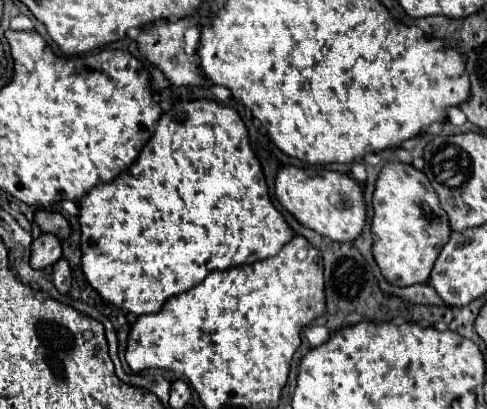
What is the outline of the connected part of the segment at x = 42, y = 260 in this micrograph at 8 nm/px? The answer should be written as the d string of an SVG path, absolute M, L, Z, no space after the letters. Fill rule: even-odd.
M39 235L31 243L31 259L29 265L33 269L45 269L51 267L55 261L61 259L61 243L57 237L51 235Z

